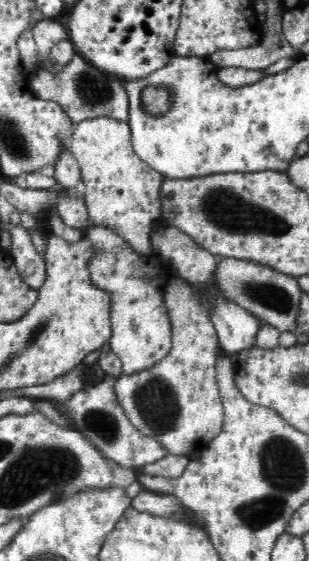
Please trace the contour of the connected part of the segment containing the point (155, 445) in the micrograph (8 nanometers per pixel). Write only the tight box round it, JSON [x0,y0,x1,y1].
[52,374,168,470]

